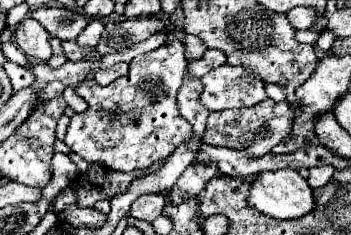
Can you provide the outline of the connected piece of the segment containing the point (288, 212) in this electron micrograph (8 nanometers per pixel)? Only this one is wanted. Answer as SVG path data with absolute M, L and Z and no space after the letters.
M265 171L253 179L249 205L275 219L297 219L315 209L313 189L297 171Z

